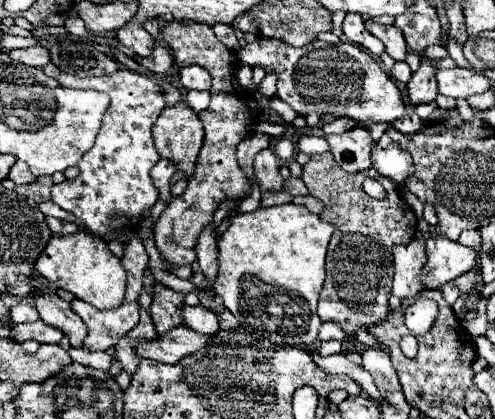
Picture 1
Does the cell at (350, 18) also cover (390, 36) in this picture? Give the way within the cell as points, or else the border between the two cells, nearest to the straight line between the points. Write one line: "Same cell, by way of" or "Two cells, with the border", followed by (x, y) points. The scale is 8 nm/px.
Two cells, with the border (364, 22), (365, 29), (367, 29), (367, 31), (369, 31), (371, 35), (374, 35), (377, 39), (380, 39), (380, 42), (383, 42), (384, 51)

